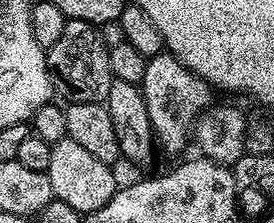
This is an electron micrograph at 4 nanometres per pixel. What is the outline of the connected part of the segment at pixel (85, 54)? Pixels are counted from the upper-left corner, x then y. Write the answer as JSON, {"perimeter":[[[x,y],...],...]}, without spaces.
{"perimeter":[[[76,19],[67,20],[61,38],[53,46],[46,48],[47,76],[51,79],[54,94],[67,103],[106,104],[113,78],[107,48],[96,24]]]}

